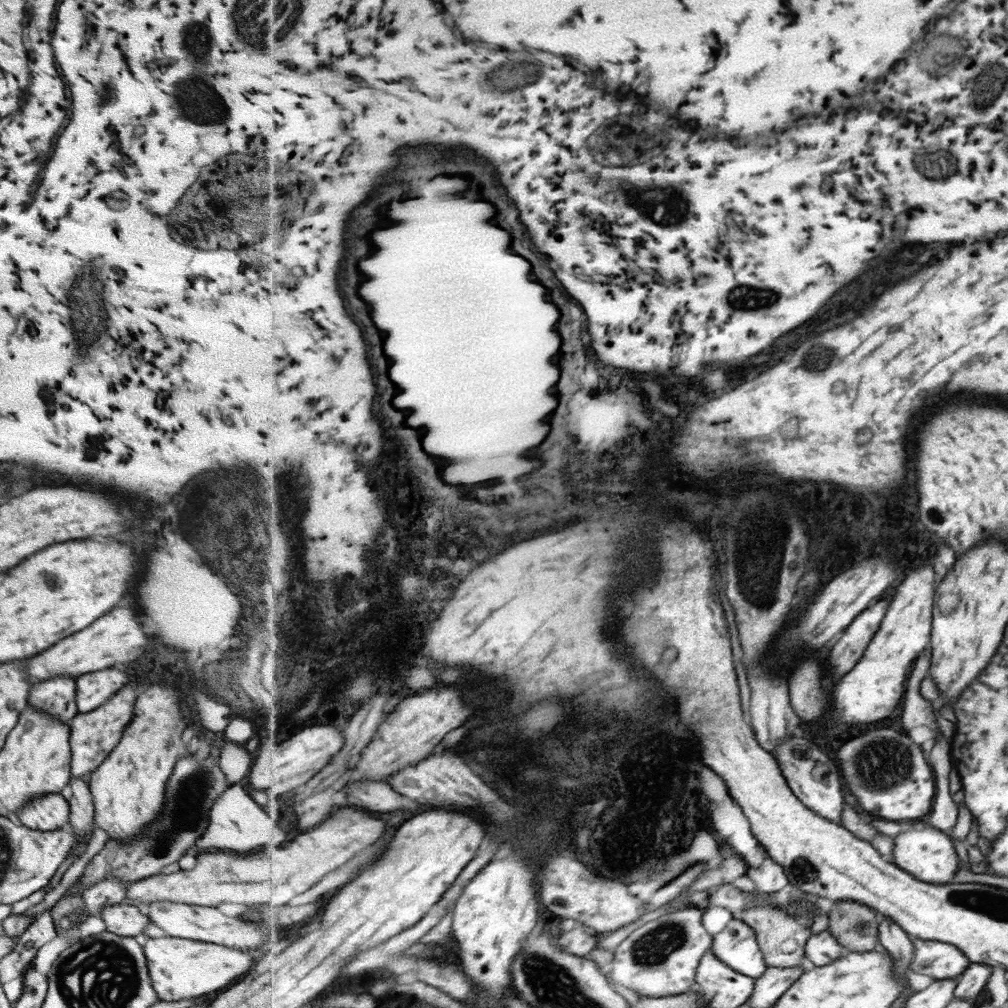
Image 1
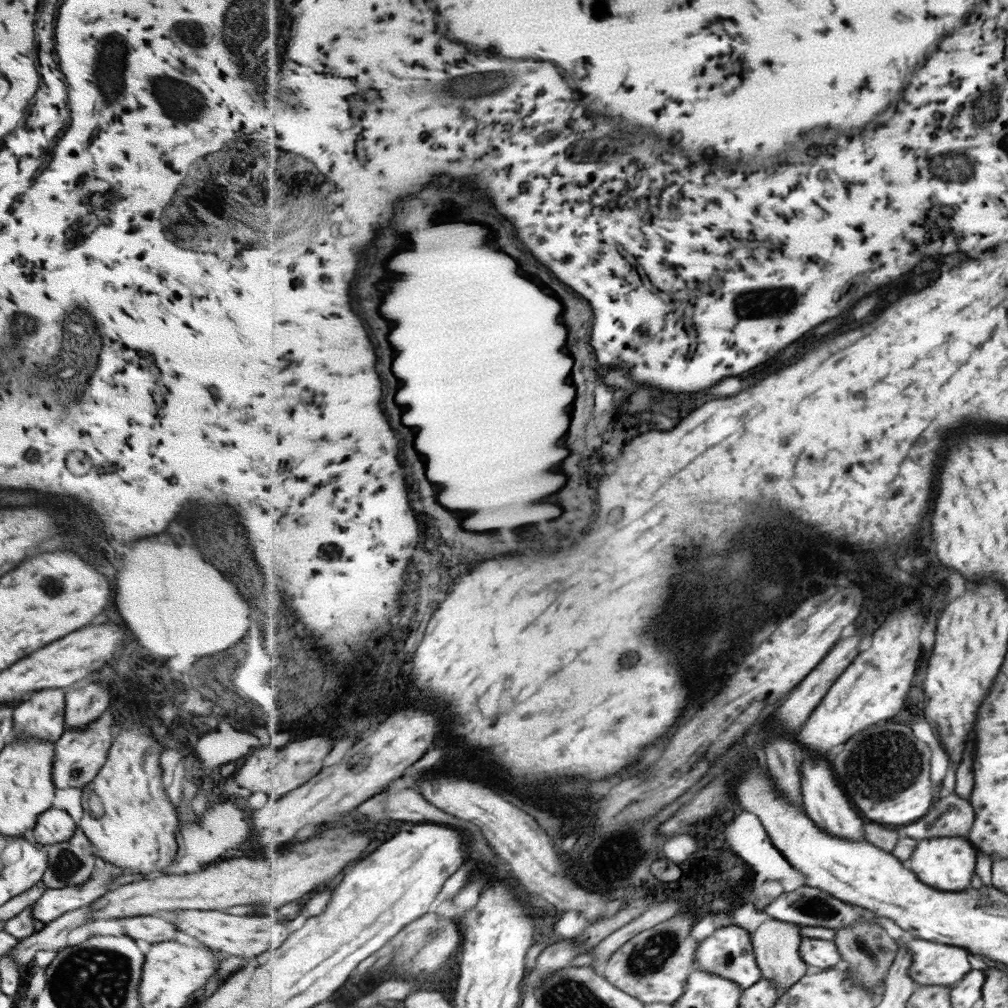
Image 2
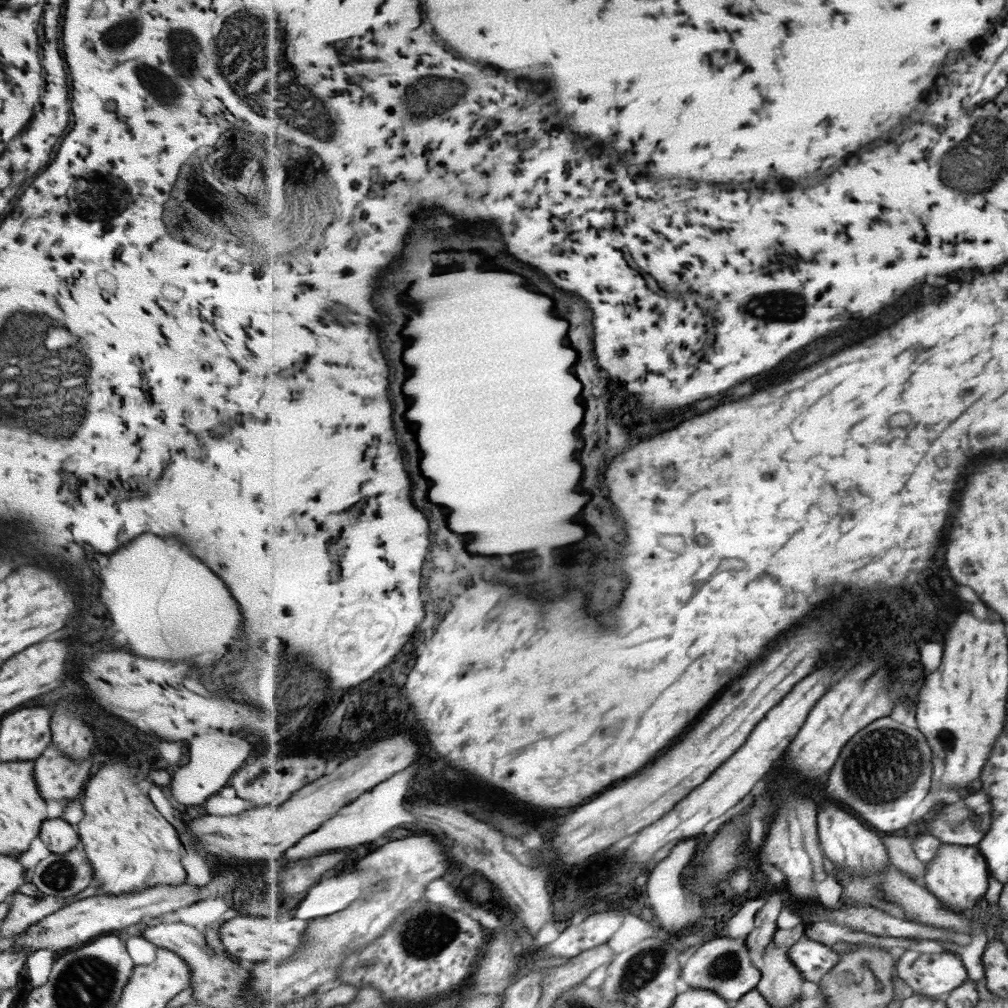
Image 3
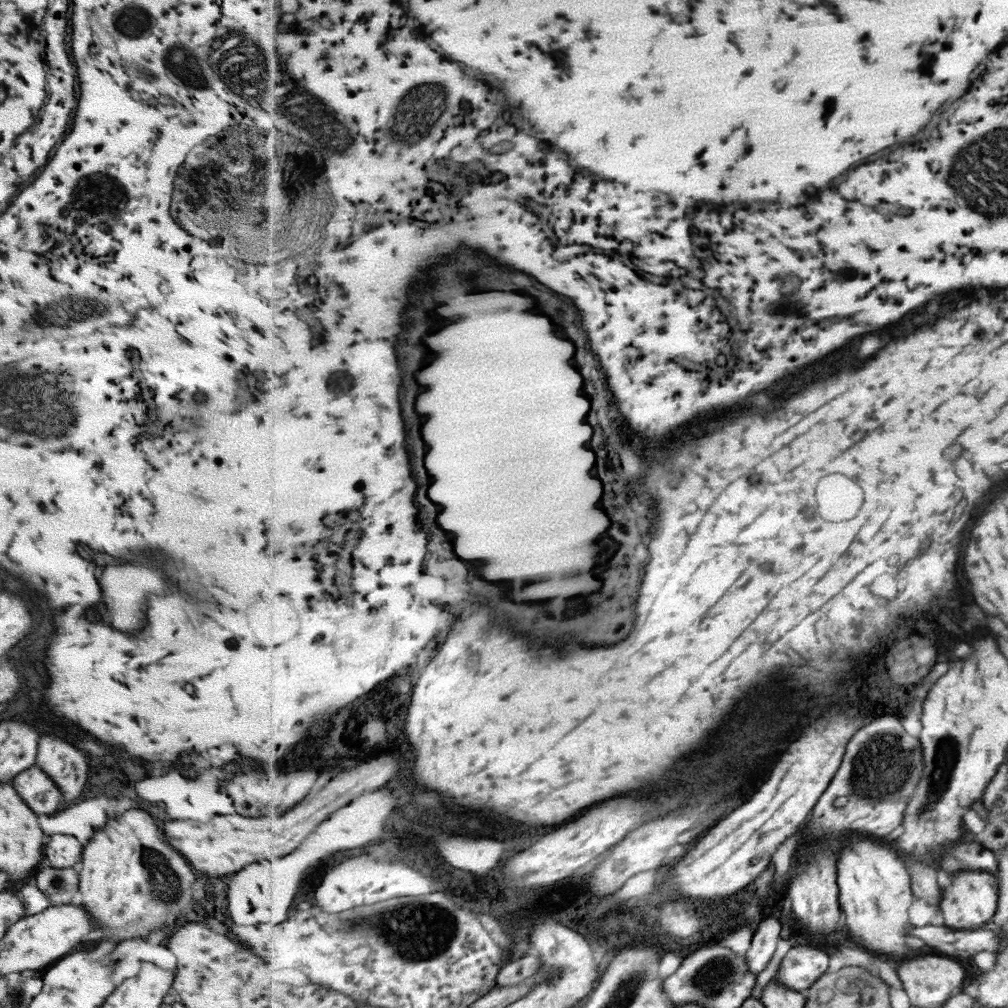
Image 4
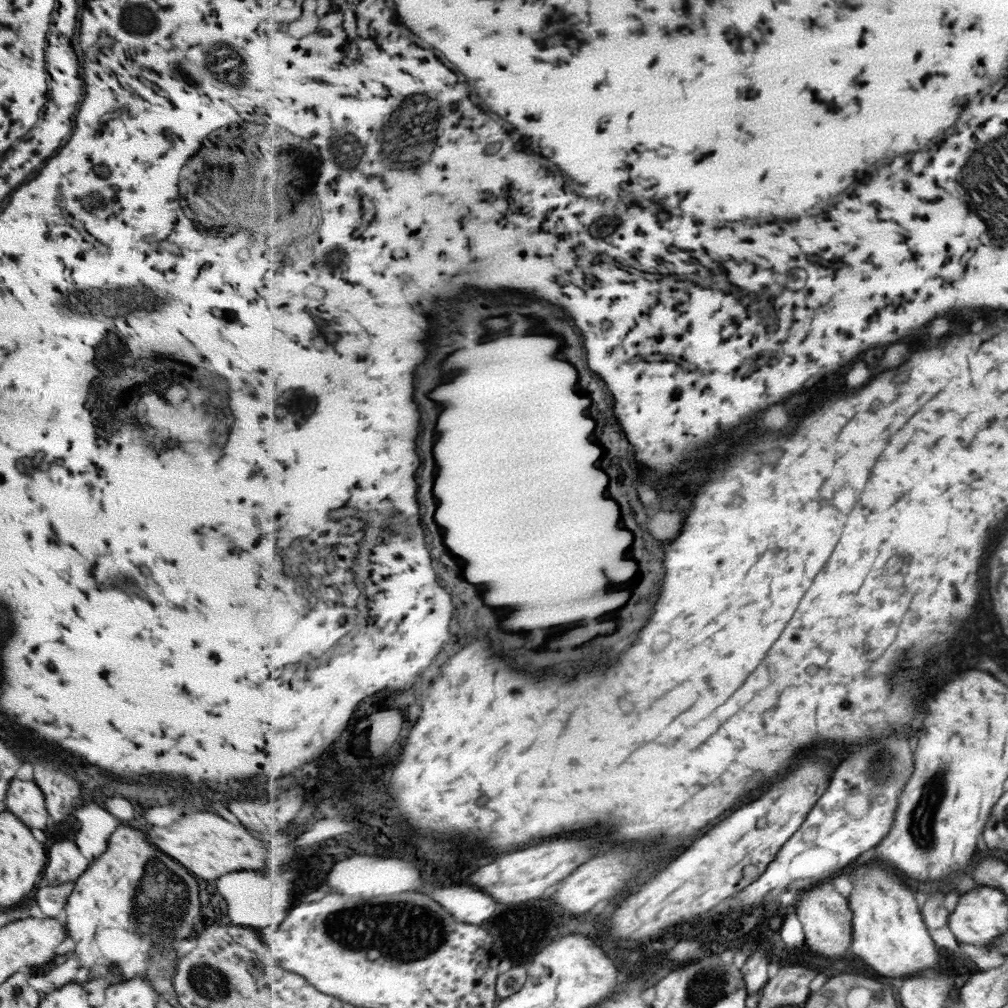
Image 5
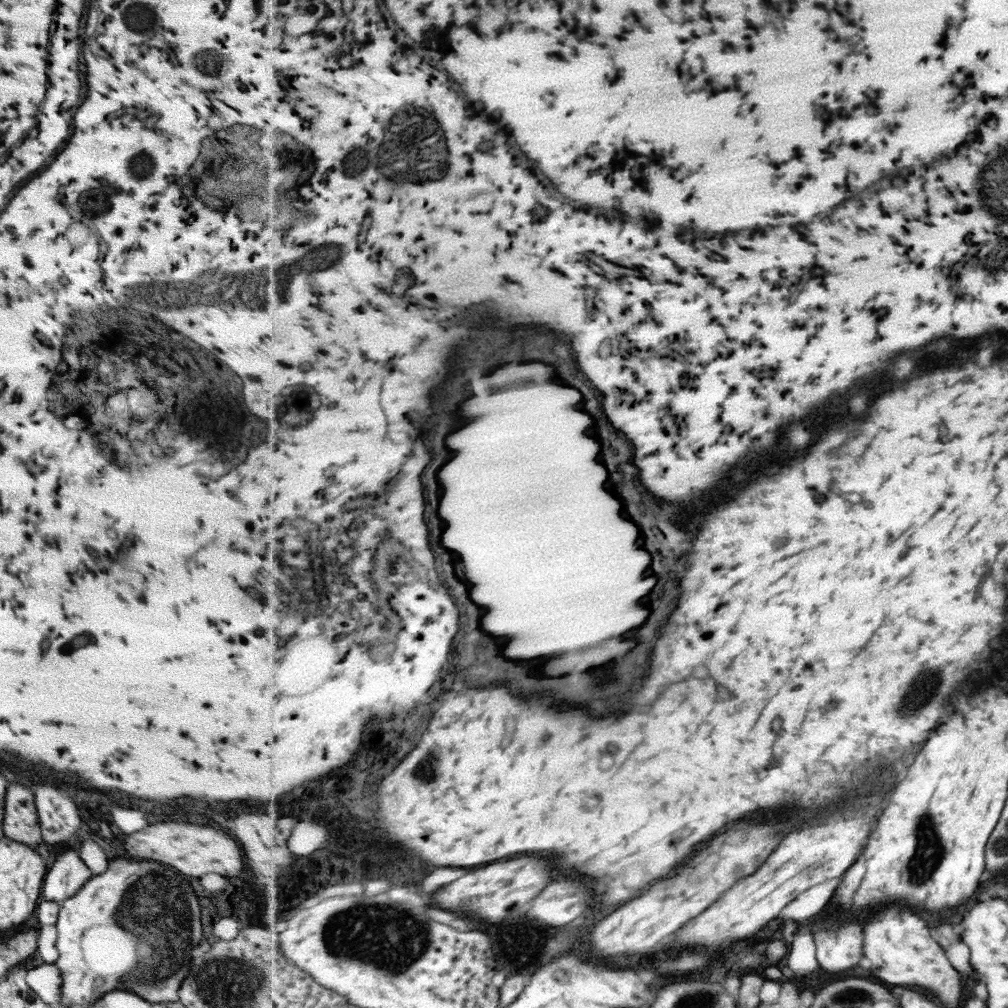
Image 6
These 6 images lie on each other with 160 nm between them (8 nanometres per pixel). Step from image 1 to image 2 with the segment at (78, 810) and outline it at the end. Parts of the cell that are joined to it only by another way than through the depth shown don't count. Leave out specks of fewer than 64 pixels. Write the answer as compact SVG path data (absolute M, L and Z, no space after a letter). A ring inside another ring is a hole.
M77 828L67 840L48 844L45 850L47 864L41 882L48 888L80 885L92 873L96 856L91 853L91 842Z

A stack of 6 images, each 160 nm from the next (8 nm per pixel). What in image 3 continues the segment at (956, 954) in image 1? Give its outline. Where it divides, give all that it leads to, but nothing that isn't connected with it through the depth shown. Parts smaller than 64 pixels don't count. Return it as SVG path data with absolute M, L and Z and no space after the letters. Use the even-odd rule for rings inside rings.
M907 950L898 960L895 974L908 984L912 993L935 1000L944 1000L967 978L959 958L945 951L929 954Z

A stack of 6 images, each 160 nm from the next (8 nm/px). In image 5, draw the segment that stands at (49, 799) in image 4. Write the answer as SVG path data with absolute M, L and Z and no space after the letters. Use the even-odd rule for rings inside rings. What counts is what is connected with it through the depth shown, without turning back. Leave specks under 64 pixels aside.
M12 779L7 787L4 807L30 829L42 831L49 818L43 793L32 780Z

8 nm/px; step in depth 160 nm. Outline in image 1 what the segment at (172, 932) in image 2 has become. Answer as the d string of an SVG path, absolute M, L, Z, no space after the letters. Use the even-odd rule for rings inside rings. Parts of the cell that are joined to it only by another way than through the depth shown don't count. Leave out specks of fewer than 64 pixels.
M116 904L100 908L98 917L105 923L105 931L120 937L135 937L151 924L147 915L132 905Z

